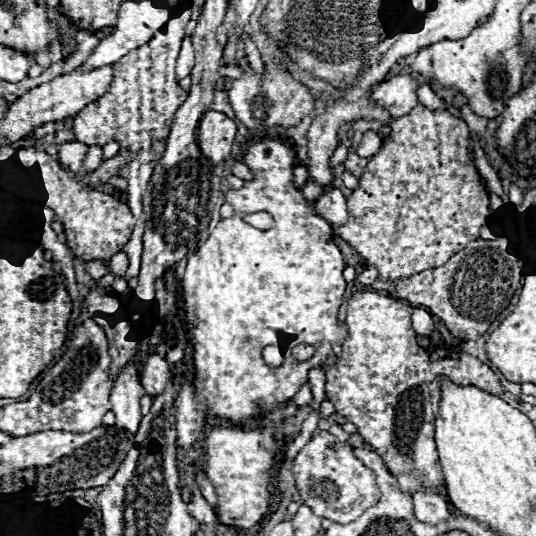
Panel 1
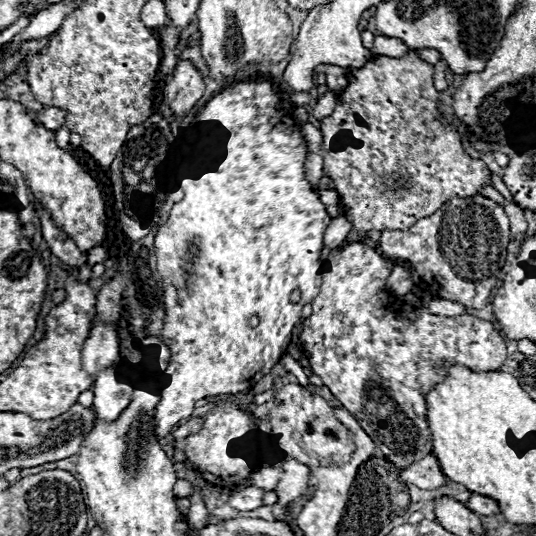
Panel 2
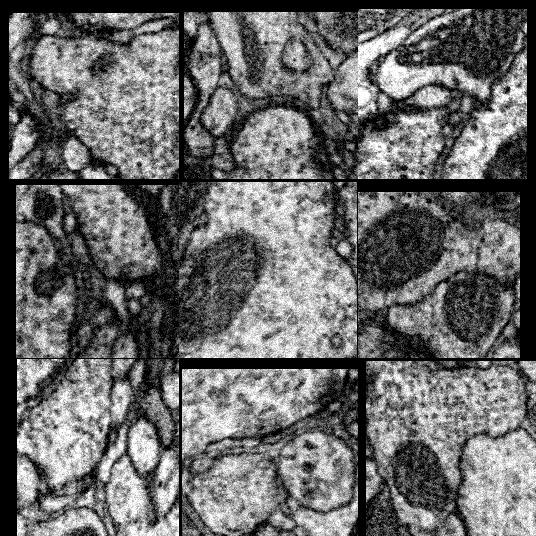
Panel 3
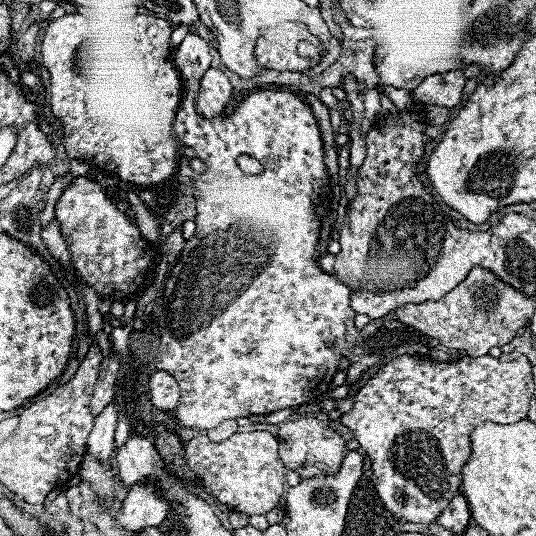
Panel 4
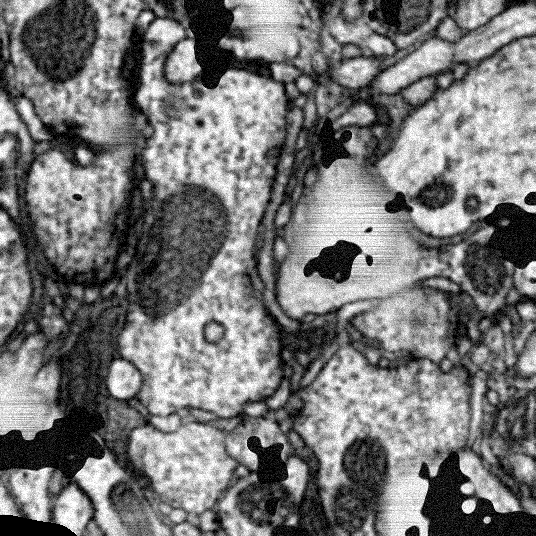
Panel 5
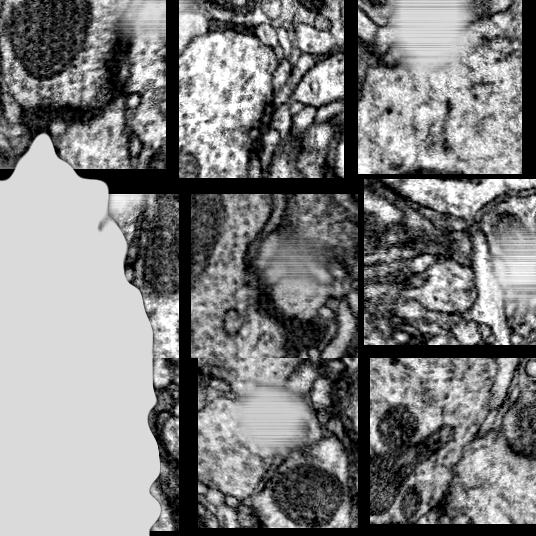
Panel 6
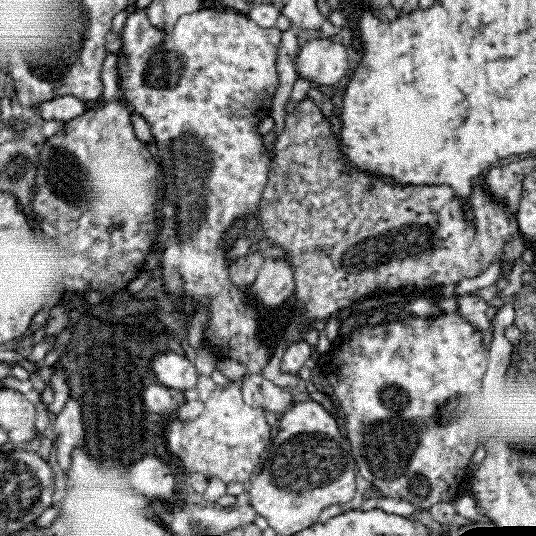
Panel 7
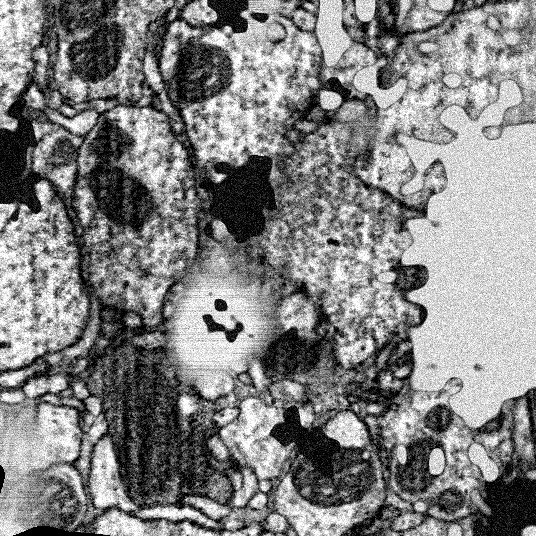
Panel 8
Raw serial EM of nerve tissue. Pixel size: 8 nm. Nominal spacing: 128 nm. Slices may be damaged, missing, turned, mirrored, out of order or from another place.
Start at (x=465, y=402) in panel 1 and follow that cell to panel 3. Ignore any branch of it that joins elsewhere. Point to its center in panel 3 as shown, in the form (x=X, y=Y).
(x=515, y=500)

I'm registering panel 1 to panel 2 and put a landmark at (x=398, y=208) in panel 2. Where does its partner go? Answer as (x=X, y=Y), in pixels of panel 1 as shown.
(x=411, y=266)

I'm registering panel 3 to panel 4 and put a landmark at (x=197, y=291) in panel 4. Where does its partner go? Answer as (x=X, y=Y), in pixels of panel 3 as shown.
(x=204, y=292)

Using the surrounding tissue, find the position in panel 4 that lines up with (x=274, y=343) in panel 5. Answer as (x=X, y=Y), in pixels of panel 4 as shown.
(x=319, y=351)

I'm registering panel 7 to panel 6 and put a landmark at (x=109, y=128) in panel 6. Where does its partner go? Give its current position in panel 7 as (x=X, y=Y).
(x=120, y=131)

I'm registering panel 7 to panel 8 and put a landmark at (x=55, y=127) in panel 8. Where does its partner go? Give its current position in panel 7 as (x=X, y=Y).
(x=17, y=129)

